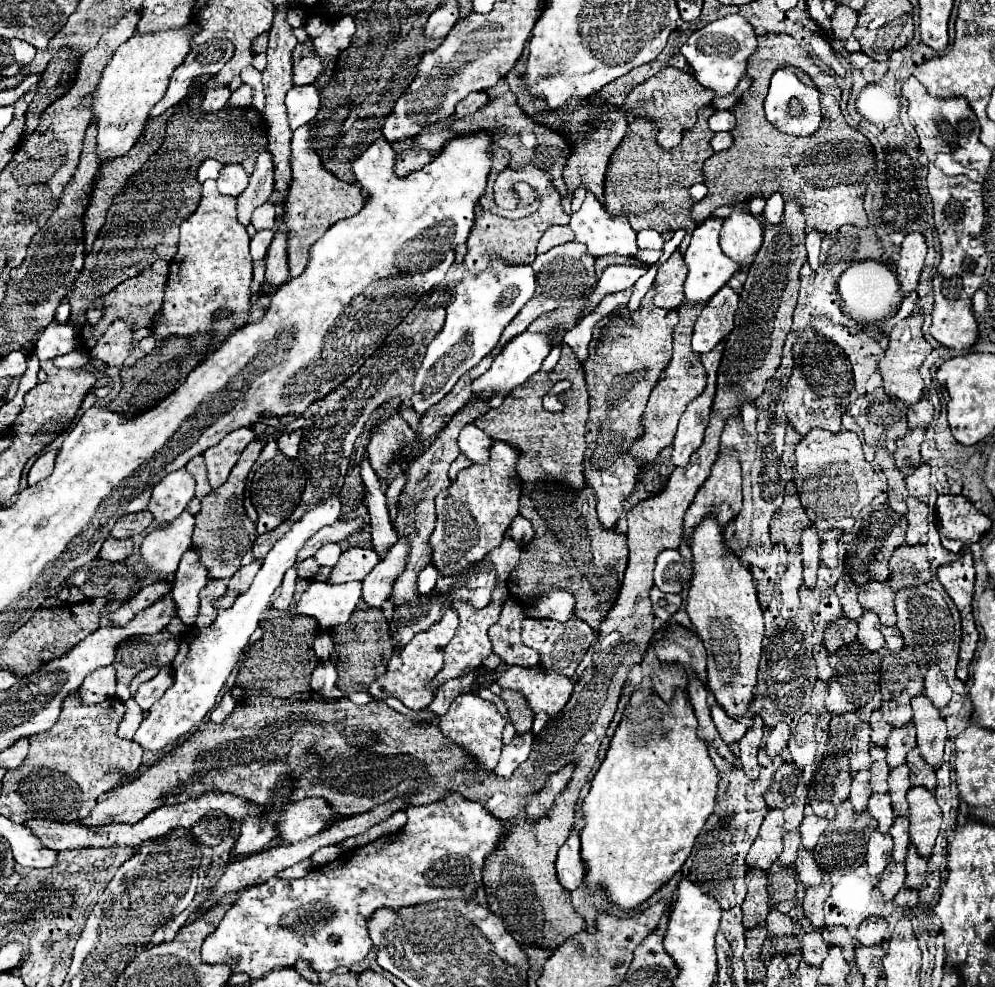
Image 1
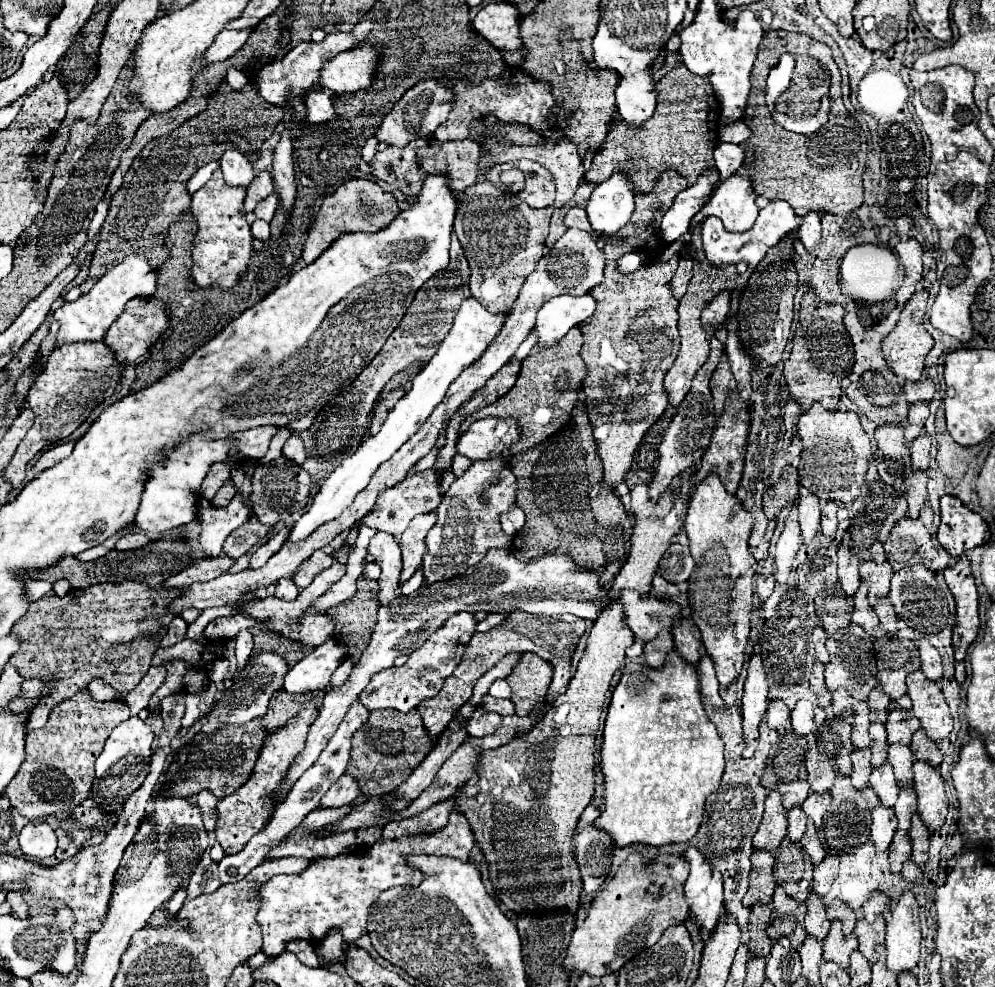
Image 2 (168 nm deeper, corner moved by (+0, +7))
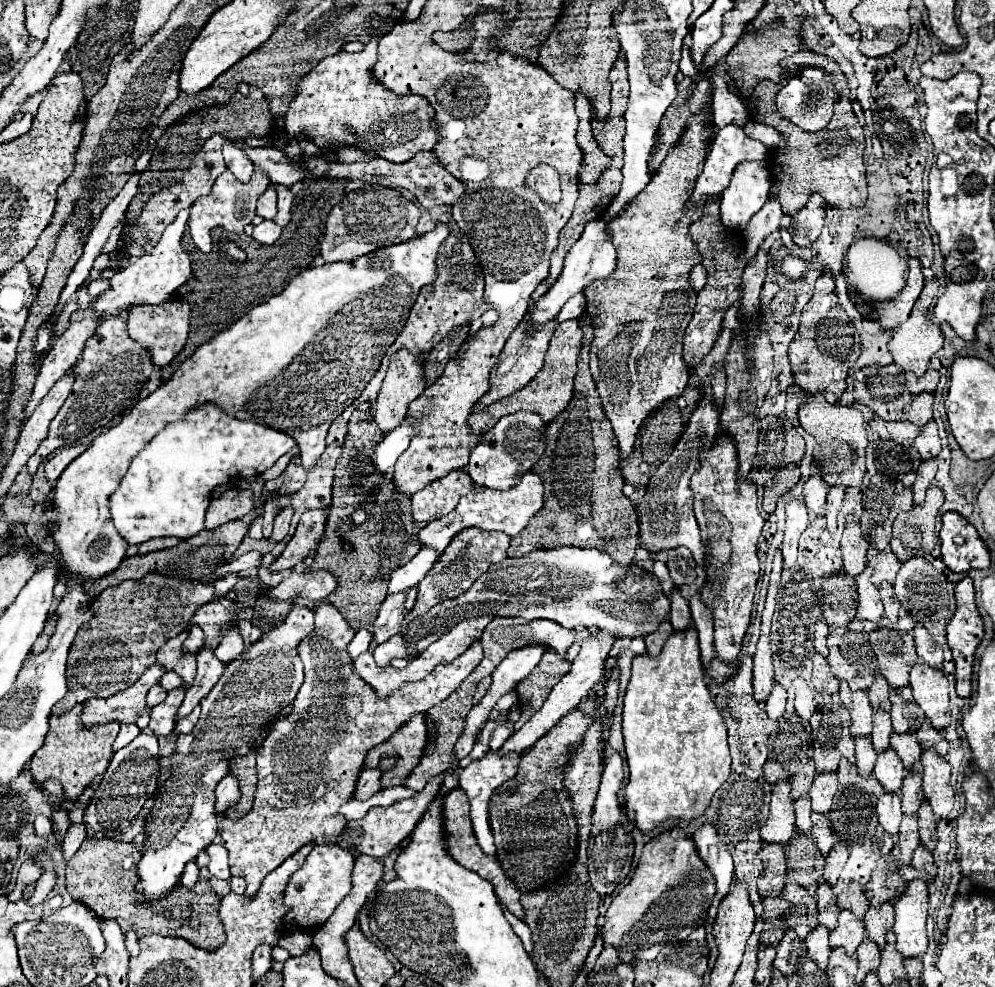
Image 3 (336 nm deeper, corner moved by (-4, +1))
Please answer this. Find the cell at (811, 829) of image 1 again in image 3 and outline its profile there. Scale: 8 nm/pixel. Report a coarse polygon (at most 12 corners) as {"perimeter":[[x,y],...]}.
{"perimeter":[[835,772],[817,774],[811,786],[813,812],[827,814],[837,792]]}

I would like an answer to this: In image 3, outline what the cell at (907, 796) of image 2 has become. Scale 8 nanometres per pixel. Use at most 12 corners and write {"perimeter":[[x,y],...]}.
{"perimeter":[[907,774],[901,788],[905,816],[923,804],[921,774]]}

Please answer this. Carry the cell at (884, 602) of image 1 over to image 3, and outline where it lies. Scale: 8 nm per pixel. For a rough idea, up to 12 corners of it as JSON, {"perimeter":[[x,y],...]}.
{"perimeter":[[867,550],[867,564],[873,568],[871,582],[893,582],[899,560],[891,550]]}

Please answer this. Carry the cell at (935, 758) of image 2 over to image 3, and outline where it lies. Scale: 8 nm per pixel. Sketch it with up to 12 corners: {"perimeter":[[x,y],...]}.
{"perimeter":[[927,720],[915,732],[923,750],[933,748],[939,756],[947,754],[943,732]]}

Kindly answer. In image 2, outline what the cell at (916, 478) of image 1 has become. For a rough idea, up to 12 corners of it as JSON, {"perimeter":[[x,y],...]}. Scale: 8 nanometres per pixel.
{"perimeter":[[921,434],[911,444],[913,470],[929,468],[931,436]]}

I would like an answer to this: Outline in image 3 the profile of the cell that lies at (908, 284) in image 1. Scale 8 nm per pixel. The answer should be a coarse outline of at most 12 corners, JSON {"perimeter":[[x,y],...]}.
{"perimeter":[[909,258],[907,286],[877,314],[885,330],[899,326],[911,314],[923,290],[921,262]]}

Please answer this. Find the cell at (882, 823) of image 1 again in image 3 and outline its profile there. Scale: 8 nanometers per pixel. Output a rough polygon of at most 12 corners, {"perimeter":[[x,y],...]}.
{"perimeter":[[891,748],[877,756],[873,776],[899,792],[905,770]]}

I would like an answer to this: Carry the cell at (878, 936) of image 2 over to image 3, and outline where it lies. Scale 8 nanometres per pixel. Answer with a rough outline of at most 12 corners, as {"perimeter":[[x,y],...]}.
{"perimeter":[[893,908],[867,910],[863,916],[867,936],[883,948],[893,928]]}

